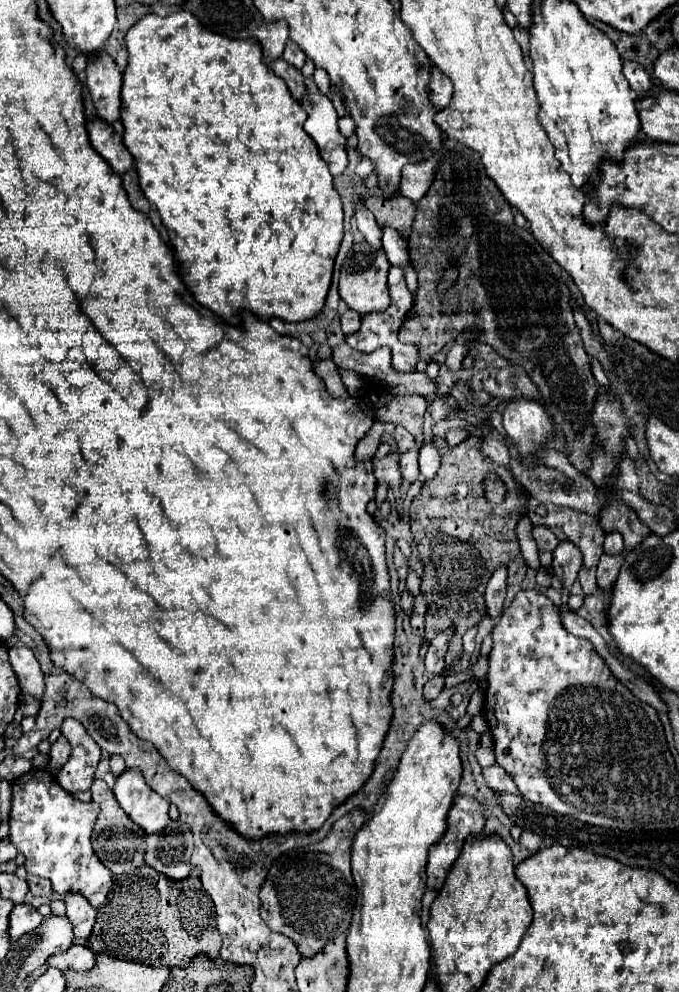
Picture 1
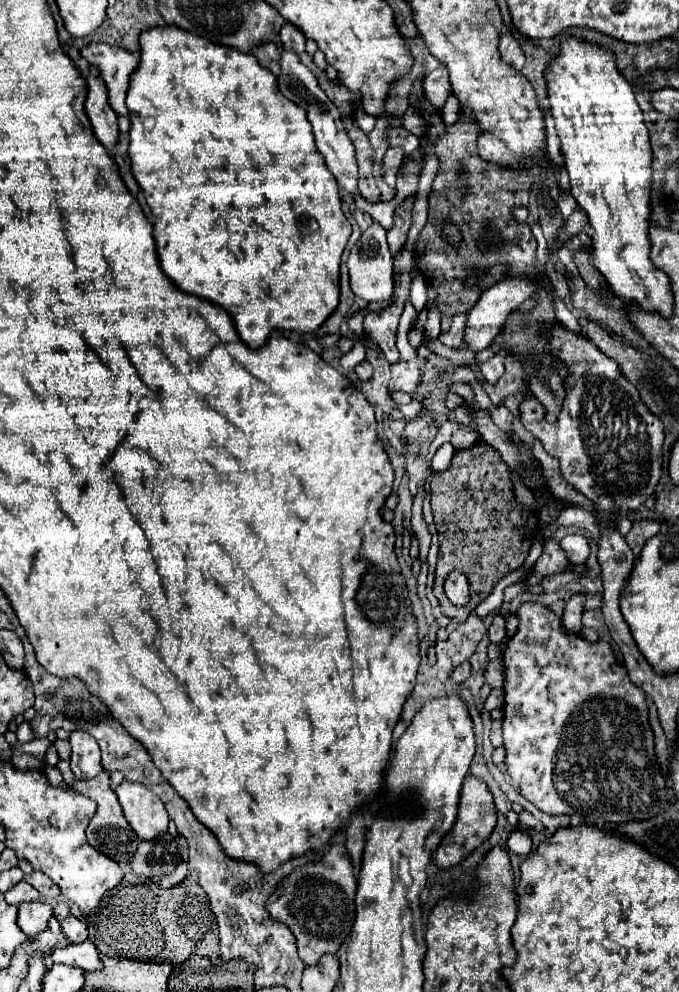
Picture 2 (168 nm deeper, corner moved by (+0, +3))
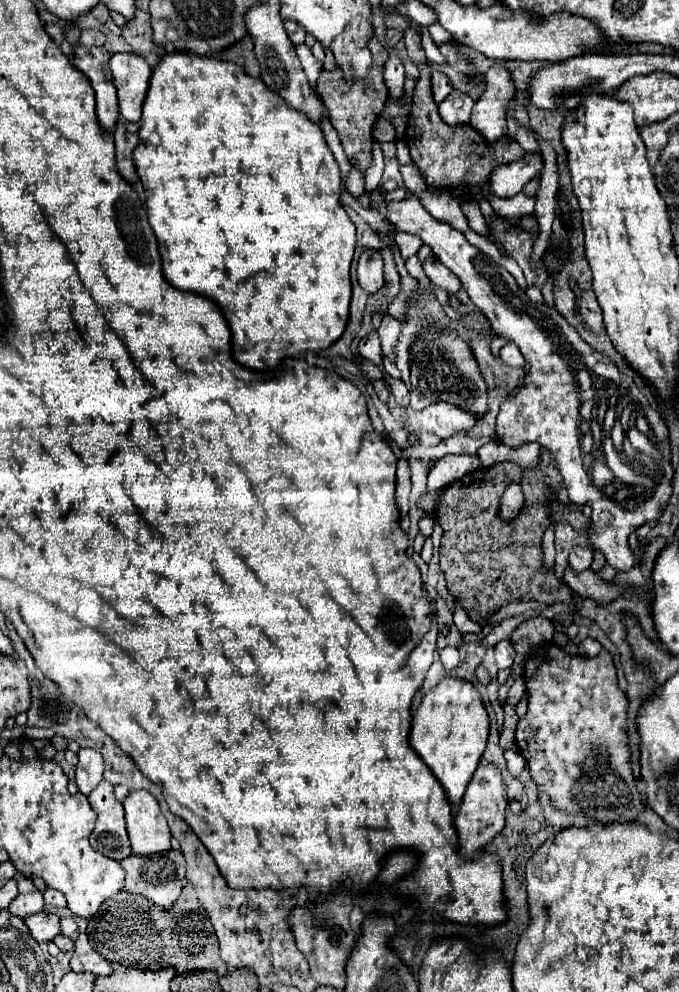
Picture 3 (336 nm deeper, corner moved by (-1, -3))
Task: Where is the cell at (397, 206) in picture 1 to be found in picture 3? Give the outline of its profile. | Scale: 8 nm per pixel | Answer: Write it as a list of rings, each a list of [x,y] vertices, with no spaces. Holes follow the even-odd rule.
[[[371,38],[371,54],[373,54],[373,68],[371,68],[371,78],[367,78],[367,82],[343,82],[343,76],[339,74],[339,70],[321,72],[317,80],[317,94],[323,98],[325,106],[329,108],[331,124],[339,134],[343,150],[347,158],[355,162],[361,174],[365,174],[373,162],[371,150],[373,150],[375,140],[373,140],[371,130],[389,98],[389,90],[383,80],[383,68],[385,68],[385,62],[389,60],[389,52],[379,44],[377,38]]]

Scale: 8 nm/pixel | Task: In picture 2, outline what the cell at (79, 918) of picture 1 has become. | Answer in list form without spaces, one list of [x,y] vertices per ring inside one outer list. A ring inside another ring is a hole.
[[[76,916],[64,918],[60,922],[60,926],[62,926],[62,932],[64,932],[66,940],[72,942],[72,944],[82,944],[88,938],[88,926],[86,926],[86,922],[78,920]]]

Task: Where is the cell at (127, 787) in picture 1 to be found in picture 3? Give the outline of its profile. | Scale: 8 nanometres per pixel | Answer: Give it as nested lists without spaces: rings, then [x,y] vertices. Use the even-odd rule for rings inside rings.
[[[147,790],[131,792],[125,802],[125,820],[131,840],[131,850],[135,854],[147,856],[165,852],[171,848],[171,834],[167,820],[157,804],[157,800]]]

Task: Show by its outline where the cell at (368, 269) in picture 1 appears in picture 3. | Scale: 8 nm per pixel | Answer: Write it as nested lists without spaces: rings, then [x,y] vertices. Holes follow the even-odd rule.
[[[365,248],[361,252],[359,264],[357,264],[357,280],[359,280],[359,286],[369,294],[375,294],[383,288],[385,276],[383,276],[383,258],[379,250]]]

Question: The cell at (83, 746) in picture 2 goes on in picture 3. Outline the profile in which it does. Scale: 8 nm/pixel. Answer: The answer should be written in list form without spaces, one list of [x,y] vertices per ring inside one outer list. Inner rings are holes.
[[[81,748],[77,756],[79,756],[75,768],[77,788],[81,794],[87,796],[103,780],[103,758],[97,750],[89,750],[89,748]]]

